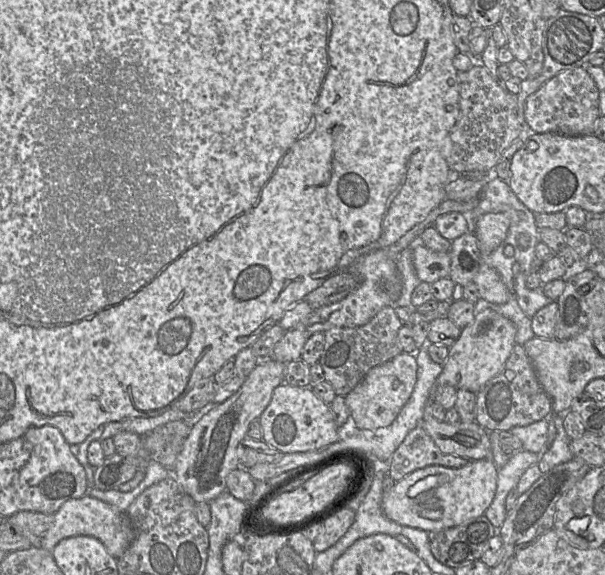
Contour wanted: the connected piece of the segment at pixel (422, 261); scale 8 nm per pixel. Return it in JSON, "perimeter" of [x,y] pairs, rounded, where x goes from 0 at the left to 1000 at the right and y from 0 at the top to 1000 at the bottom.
{"perimeter":[[[694,410],[688,412],[676,428],[683,435],[683,461],[696,490],[714,494],[727,483],[742,480],[745,461],[742,438],[709,435]]]}

